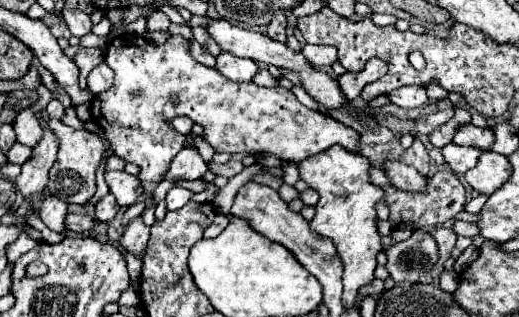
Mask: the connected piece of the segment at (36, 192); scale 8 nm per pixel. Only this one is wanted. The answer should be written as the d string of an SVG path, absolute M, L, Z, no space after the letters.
M40 119L40 125L44 127L44 135L32 147L32 157L22 165L22 173L16 179L16 187L26 199L32 201L32 205L38 205L42 201L42 193L48 183L48 171L54 165L58 153L56 133L44 119Z

